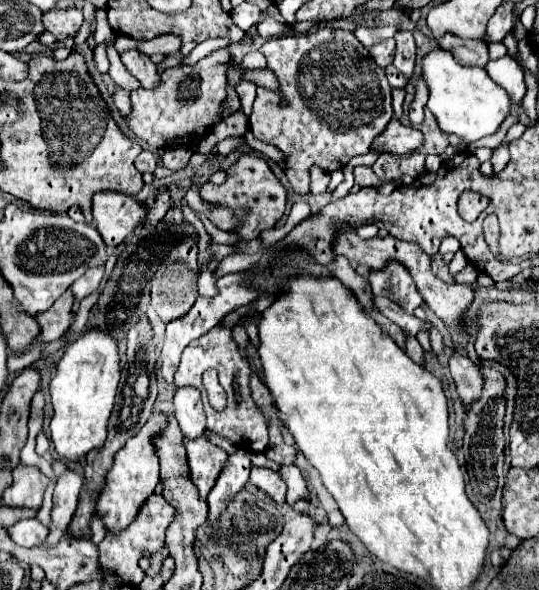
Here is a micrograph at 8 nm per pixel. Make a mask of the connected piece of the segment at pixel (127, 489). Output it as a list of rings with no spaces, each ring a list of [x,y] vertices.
[[[153,413],[151,419],[143,425],[143,429],[135,437],[131,437],[127,445],[115,455],[113,467],[107,473],[107,487],[103,489],[97,501],[97,515],[101,517],[107,531],[117,535],[123,529],[127,529],[129,523],[137,517],[141,505],[155,491],[155,485],[159,483],[159,459],[155,455],[153,437],[159,435],[159,431],[165,425],[167,425],[167,415]]]

